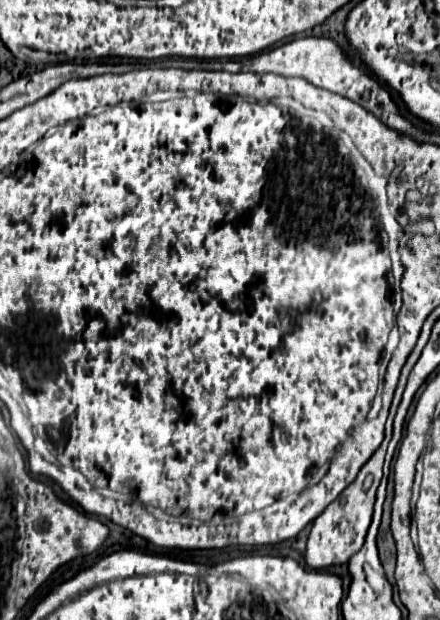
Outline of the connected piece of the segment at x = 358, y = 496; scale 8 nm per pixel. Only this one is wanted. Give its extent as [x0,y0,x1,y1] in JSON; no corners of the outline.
[304,463,382,569]

